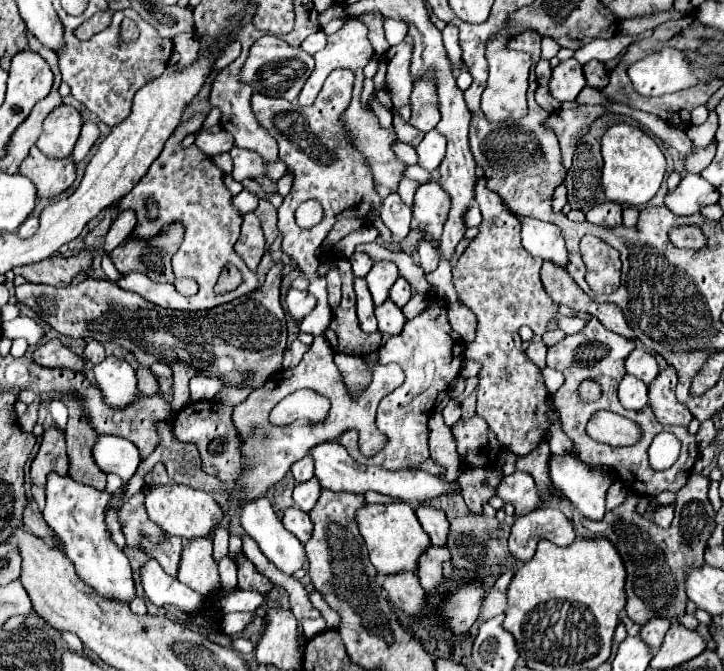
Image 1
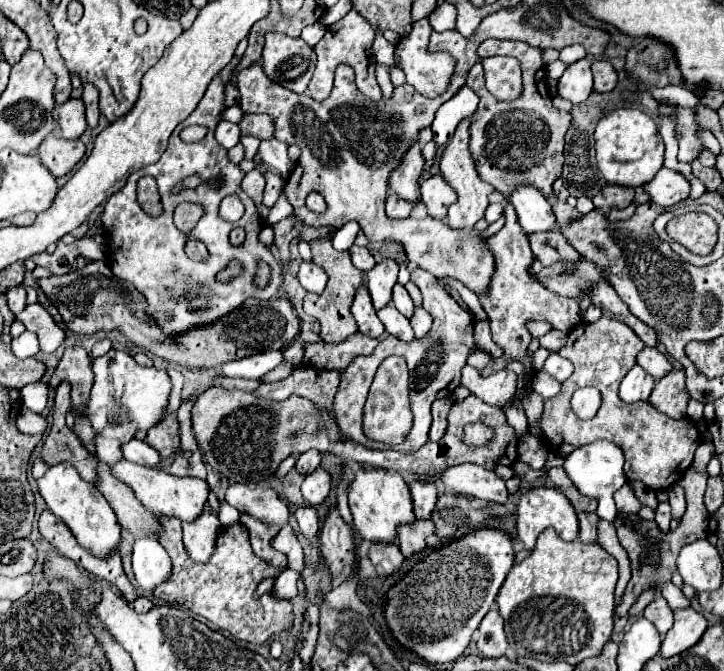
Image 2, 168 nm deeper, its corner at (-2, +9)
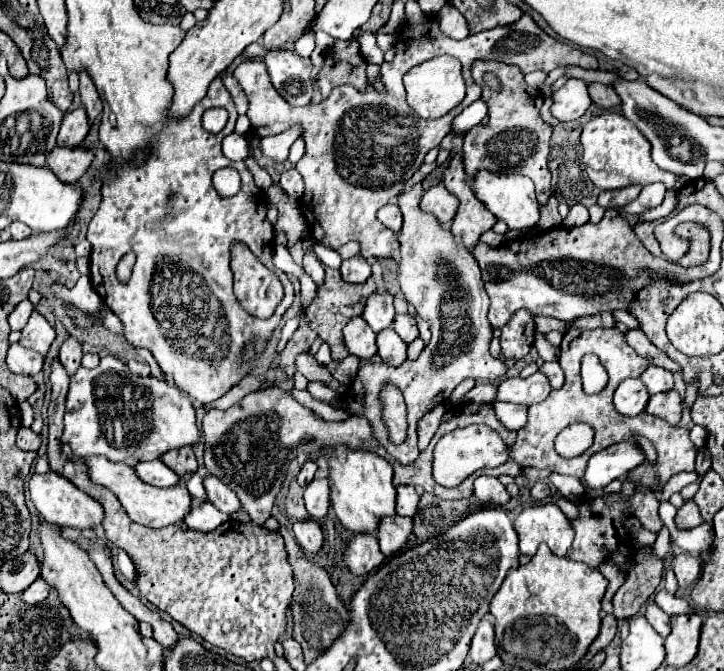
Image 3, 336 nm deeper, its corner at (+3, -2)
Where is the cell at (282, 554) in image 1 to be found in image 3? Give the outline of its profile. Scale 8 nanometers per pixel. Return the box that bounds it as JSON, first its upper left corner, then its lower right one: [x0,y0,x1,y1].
[203,476,241,514]

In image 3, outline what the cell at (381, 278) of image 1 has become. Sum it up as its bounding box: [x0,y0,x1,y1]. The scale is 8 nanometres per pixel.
[363,290,395,332]

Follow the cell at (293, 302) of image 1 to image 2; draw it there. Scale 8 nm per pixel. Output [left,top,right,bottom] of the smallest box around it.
[298,261,328,293]

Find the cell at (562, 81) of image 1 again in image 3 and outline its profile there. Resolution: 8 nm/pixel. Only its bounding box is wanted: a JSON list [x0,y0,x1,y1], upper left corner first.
[551,78,591,122]

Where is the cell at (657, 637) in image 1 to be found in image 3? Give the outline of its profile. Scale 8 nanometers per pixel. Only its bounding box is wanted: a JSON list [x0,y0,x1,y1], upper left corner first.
[645,604,669,638]

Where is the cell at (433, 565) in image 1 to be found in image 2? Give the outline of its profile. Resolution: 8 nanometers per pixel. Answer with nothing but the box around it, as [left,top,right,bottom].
[398,519,434,557]

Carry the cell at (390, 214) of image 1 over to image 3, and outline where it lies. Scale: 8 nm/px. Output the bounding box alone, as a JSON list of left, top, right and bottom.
[377,202,403,232]

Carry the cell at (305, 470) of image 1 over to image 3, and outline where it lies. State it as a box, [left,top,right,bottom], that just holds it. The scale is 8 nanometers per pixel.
[297,460,317,486]

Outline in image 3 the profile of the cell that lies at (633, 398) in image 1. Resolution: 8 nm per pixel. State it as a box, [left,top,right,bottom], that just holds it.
[613,378,649,416]

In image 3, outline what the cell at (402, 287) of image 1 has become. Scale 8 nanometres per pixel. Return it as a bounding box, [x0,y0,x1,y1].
[393,314,419,344]

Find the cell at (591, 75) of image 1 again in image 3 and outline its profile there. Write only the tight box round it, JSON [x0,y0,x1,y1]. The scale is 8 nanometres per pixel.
[589,82,621,108]

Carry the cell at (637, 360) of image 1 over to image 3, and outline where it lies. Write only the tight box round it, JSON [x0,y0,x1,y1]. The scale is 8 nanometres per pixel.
[641,366,673,394]

